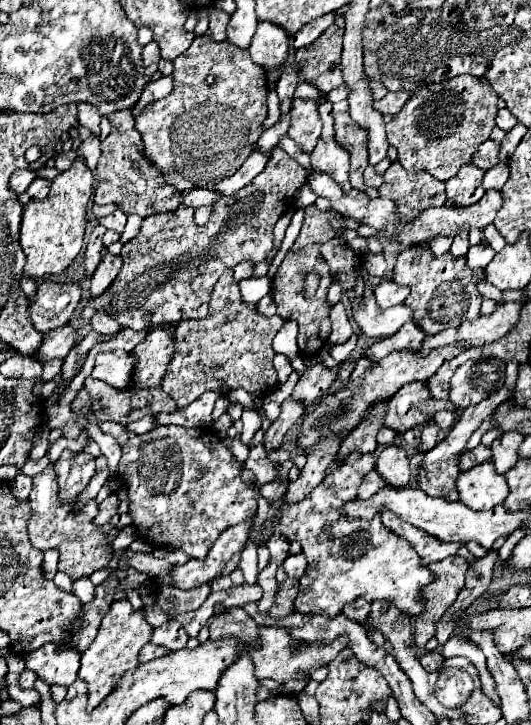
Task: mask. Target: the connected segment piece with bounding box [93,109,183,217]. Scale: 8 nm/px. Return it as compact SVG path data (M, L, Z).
M130 109L111 113L107 117L113 125L109 137L101 143L101 159L97 163L97 193L93 201L99 205L115 203L127 215L135 213L139 217L149 217L153 213L175 211L183 199L183 191L169 185L163 177L163 171L147 161L143 153L143 141L135 129Z

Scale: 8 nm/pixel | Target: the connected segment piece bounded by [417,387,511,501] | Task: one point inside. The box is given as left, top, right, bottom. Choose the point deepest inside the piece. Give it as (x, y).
(437, 472)

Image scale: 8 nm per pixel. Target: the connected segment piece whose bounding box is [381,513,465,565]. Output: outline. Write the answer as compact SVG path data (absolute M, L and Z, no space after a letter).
M381 513L381 521L389 531L393 531L395 535L405 537L409 541L409 545L421 557L421 565L443 561L445 557L455 555L465 545L465 543L443 543L443 541L431 537L429 533L425 533L423 529L417 529L417 527L397 519L393 513Z

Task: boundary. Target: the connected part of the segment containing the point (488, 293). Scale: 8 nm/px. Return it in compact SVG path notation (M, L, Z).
M481 281L479 283L479 293L487 299L493 299L495 303L503 303L503 293L499 289L495 289L489 281Z

